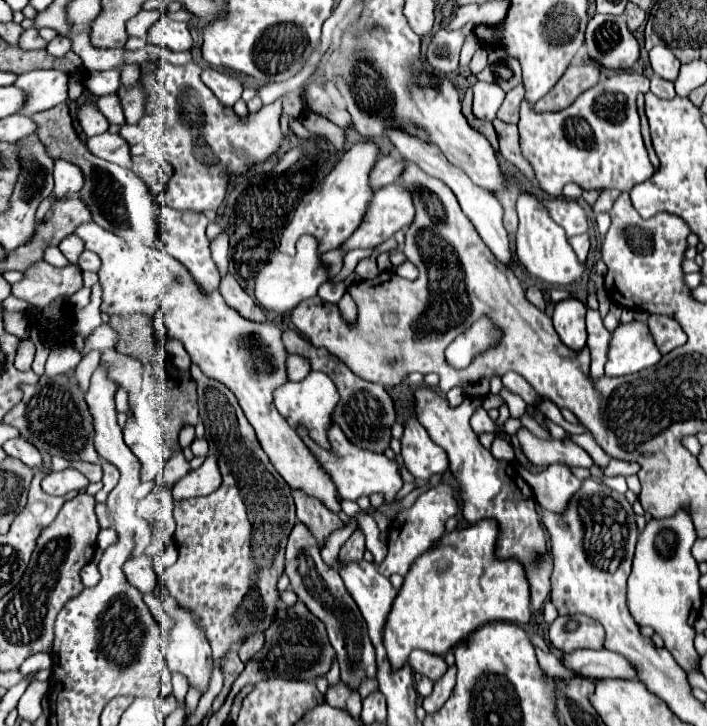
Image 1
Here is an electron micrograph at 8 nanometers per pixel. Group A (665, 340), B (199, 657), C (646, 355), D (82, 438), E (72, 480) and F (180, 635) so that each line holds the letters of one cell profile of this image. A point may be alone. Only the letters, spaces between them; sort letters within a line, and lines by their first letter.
A
B F
C
D
E

